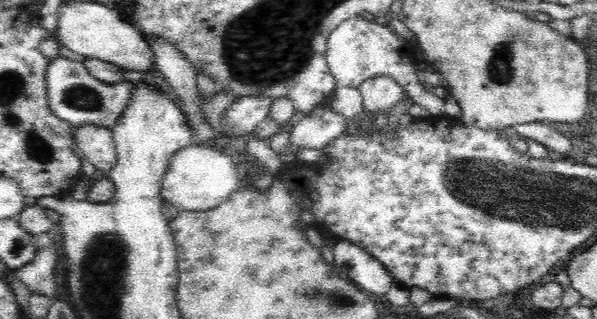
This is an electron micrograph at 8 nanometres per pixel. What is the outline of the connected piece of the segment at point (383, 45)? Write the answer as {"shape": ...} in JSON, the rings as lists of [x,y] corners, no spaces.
{"shape":[[[363,17],[352,18],[340,23],[328,35],[326,61],[338,86],[359,88],[366,79],[387,75],[404,88],[410,97],[410,103],[418,103],[424,109],[428,109],[432,116],[445,117],[444,93],[430,92],[418,82],[417,71],[410,59],[411,49],[408,49],[411,46],[408,44],[408,41],[398,36],[388,25],[382,26]]]}

